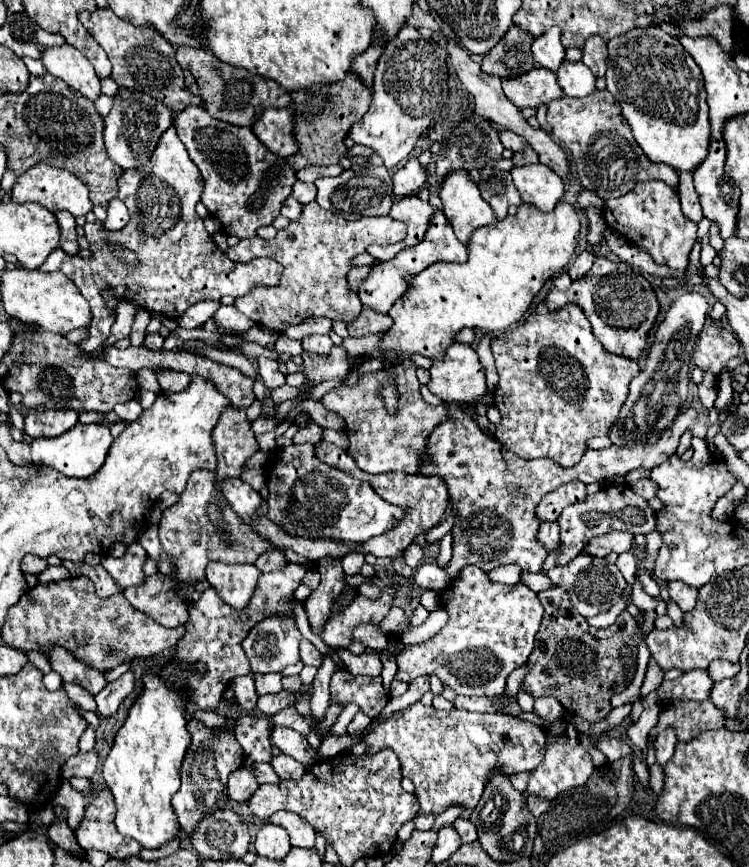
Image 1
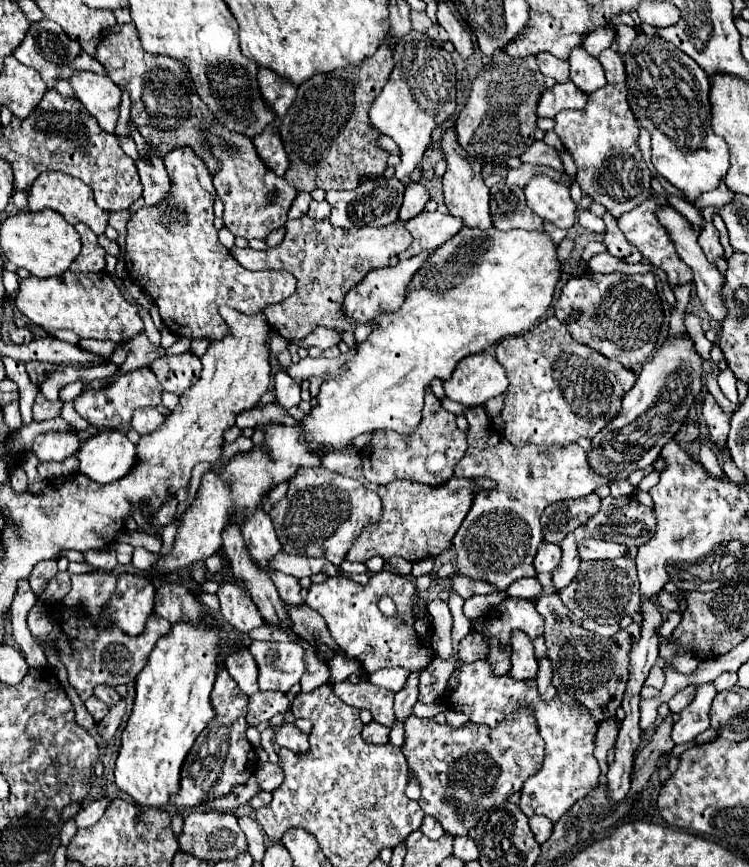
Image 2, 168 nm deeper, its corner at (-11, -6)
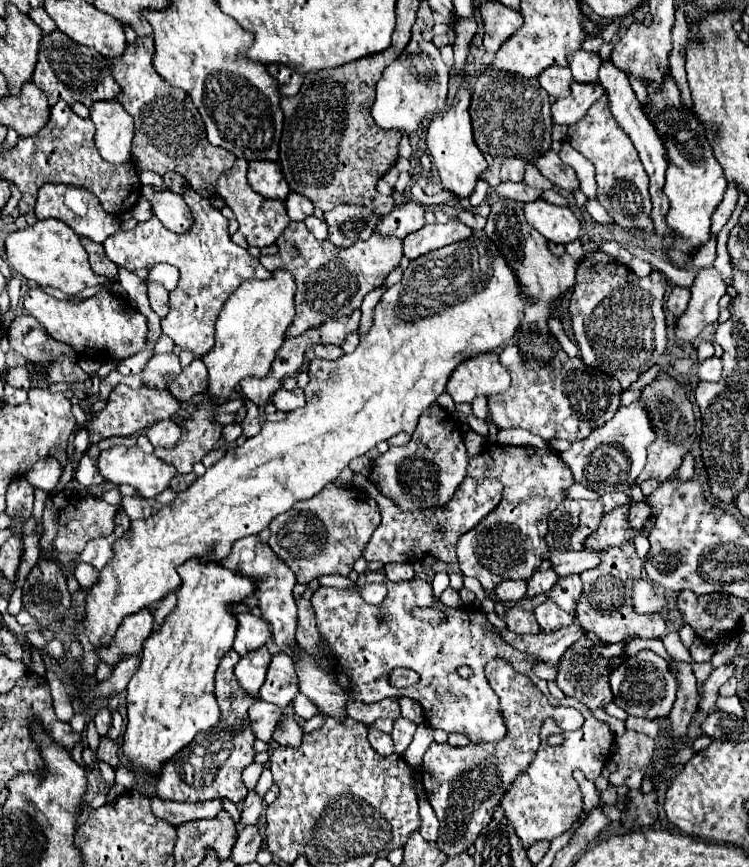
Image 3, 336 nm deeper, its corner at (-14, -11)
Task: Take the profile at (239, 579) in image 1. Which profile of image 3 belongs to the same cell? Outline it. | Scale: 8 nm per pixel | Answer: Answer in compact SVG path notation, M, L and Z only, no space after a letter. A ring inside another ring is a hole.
M234 614L238 620L238 630L236 630L236 640L234 640L234 650L244 656L252 650L258 650L264 646L270 638L270 626L266 624L264 618L252 616L252 614Z

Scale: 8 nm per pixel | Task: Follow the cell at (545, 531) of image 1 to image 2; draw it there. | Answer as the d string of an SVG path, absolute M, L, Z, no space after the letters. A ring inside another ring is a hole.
M541 543L539 545L539 551L533 559L533 565L537 569L537 573L551 573L555 571L555 567L559 565L559 559L561 559L561 551L559 551L559 545L555 543Z

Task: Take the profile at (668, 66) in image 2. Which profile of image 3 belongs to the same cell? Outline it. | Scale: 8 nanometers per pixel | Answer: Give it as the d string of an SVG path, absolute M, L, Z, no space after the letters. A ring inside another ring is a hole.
M666 72L666 84L662 84L662 88L650 88L650 84L644 86L648 90L648 102L644 104L644 112L654 124L656 132L662 136L668 156L664 194L670 200L670 212L666 216L666 222L678 236L682 236L668 238L670 260L676 266L684 266L690 252L698 250L710 238L710 216L718 208L728 182L724 178L722 166L718 164L718 160L714 160L702 122L690 108L682 104L682 94L672 74Z

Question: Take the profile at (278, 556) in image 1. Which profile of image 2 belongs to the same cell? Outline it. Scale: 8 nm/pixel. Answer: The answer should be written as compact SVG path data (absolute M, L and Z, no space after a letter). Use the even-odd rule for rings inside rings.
M283 573L275 575L273 579L277 591L279 591L279 597L289 605L289 607L299 607L303 605L303 597L301 597L301 587L299 587L299 581L295 577L287 577Z

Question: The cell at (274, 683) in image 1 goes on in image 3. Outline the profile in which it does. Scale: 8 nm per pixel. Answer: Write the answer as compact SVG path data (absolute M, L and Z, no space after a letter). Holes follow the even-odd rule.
M256 700L250 706L248 714L250 714L250 726L252 726L256 738L270 742L274 728L278 726L278 720L282 718L282 710L274 708L274 704L266 704L264 700Z

